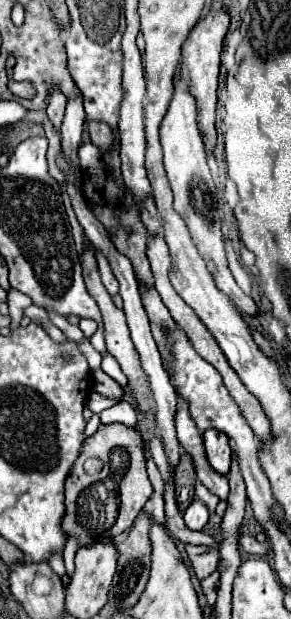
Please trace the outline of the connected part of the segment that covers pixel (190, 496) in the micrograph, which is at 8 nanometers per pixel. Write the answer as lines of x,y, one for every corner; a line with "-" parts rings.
188,453
180,457
174,479
176,479
176,501
180,505
180,511
184,511
194,501
194,481
196,481
194,463

